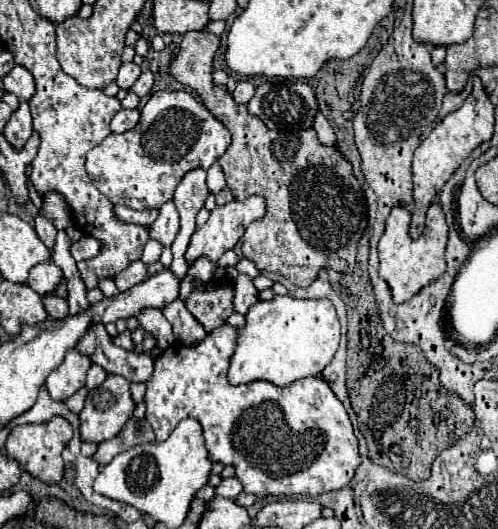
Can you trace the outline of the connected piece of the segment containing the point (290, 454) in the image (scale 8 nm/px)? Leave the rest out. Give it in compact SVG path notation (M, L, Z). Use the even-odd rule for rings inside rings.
M225 324L209 332L207 338L195 346L169 346L155 360L155 372L147 382L145 392L145 418L153 426L157 440L165 440L183 418L195 418L203 428L209 460L233 466L235 478L243 484L243 490L255 496L317 496L349 484L361 458L351 420L343 404L333 396L329 384L325 384L323 378L303 378L285 388L263 380L245 386L231 386L227 382L227 368L233 340L237 340L237 332L233 326Z

